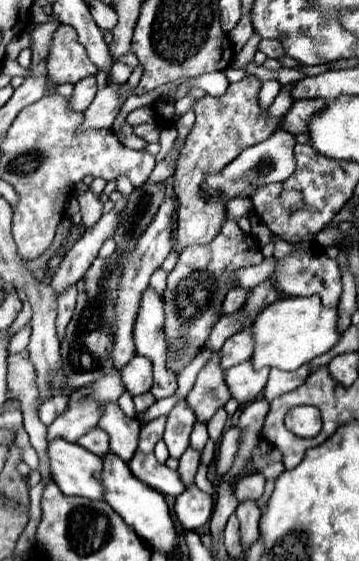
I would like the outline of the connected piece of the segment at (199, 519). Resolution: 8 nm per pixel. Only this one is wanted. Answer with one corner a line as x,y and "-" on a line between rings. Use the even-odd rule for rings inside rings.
190,485
182,495
176,497
174,503
174,515
178,523
188,531
202,527
210,519
212,509
214,499
204,491
200,491
196,485

